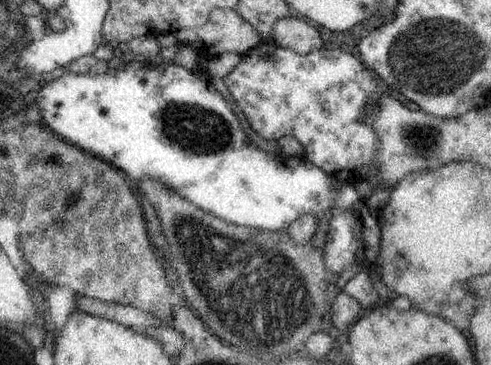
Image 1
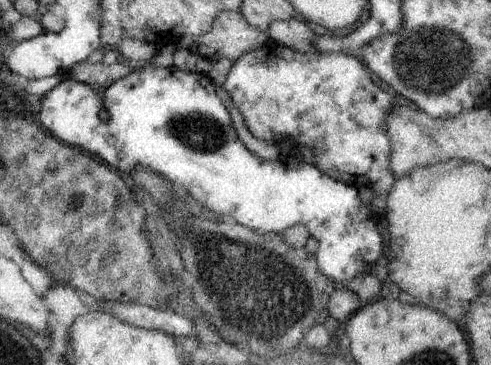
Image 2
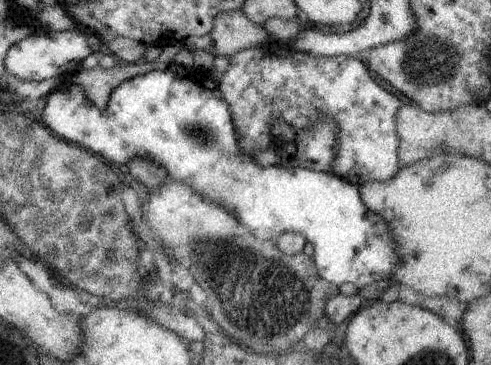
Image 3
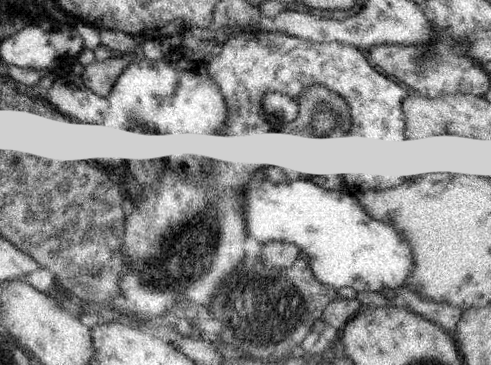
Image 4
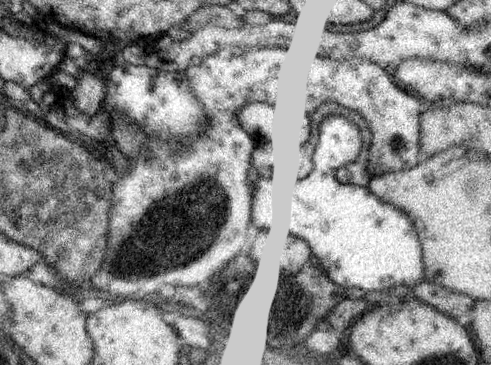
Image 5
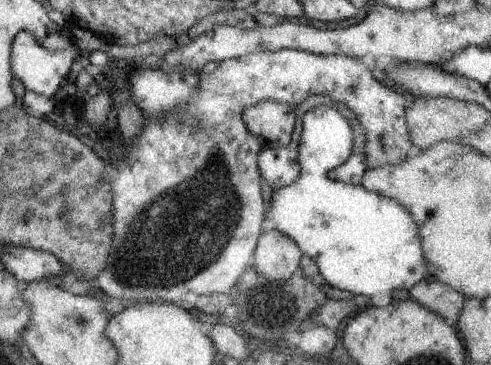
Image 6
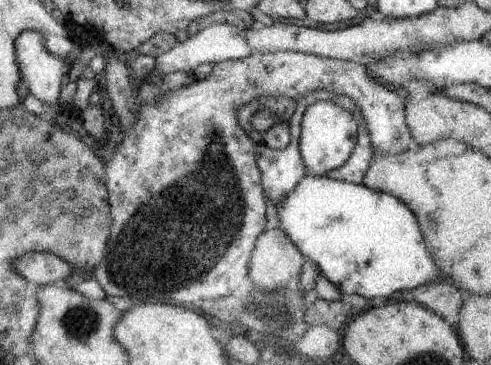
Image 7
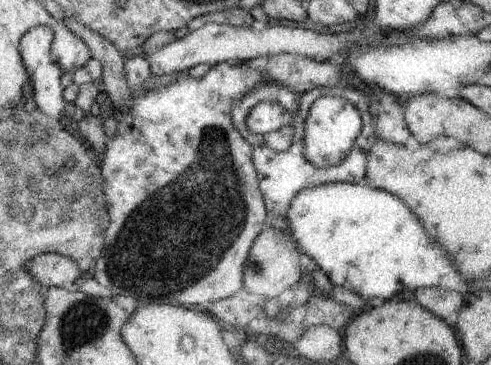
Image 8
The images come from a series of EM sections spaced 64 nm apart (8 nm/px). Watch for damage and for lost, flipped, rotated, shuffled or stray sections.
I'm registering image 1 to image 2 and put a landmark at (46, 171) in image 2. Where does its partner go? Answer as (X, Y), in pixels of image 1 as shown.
(47, 163)

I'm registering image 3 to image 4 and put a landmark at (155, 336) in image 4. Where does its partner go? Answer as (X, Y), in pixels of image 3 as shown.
(155, 315)

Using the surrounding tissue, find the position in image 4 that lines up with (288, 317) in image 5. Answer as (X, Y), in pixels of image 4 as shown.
(278, 322)

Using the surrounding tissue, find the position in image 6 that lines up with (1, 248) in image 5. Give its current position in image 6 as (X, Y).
(10, 250)

